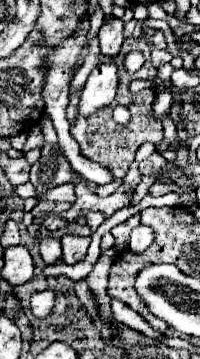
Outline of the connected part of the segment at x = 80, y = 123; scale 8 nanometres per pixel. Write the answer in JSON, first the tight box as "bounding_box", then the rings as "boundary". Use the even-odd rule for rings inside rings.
{"bounding_box":[70,37,162,179],"boundary":[[[130,37],[130,39],[124,41],[124,49],[122,49],[122,51],[130,51],[130,49],[138,49],[138,51],[142,51],[142,55],[146,57],[142,69],[136,71],[136,73],[130,73],[130,75],[120,75],[120,85],[118,85],[116,99],[114,99],[108,107],[100,109],[98,113],[94,113],[94,115],[90,115],[90,117],[76,115],[74,123],[70,125],[70,133],[72,133],[72,137],[78,141],[78,145],[84,147],[84,155],[86,155],[88,159],[92,159],[92,161],[98,161],[101,165],[106,165],[106,167],[112,171],[114,179],[122,179],[122,177],[126,175],[130,163],[134,161],[136,149],[138,149],[142,143],[146,143],[146,141],[150,141],[150,143],[160,143],[160,141],[162,141],[162,123],[152,117],[152,101],[154,101],[154,97],[156,97],[156,91],[154,91],[154,89],[144,89],[144,91],[138,91],[138,93],[130,93],[130,89],[128,89],[128,83],[130,83],[132,79],[136,79],[136,77],[156,77],[156,69],[154,69],[152,63],[150,63],[150,45],[146,45],[144,41],[136,41],[136,39]],[[118,105],[124,105],[124,107],[130,109],[130,115],[132,115],[130,123],[126,123],[126,125],[114,123],[114,119],[112,119],[112,109],[118,107]]]}

